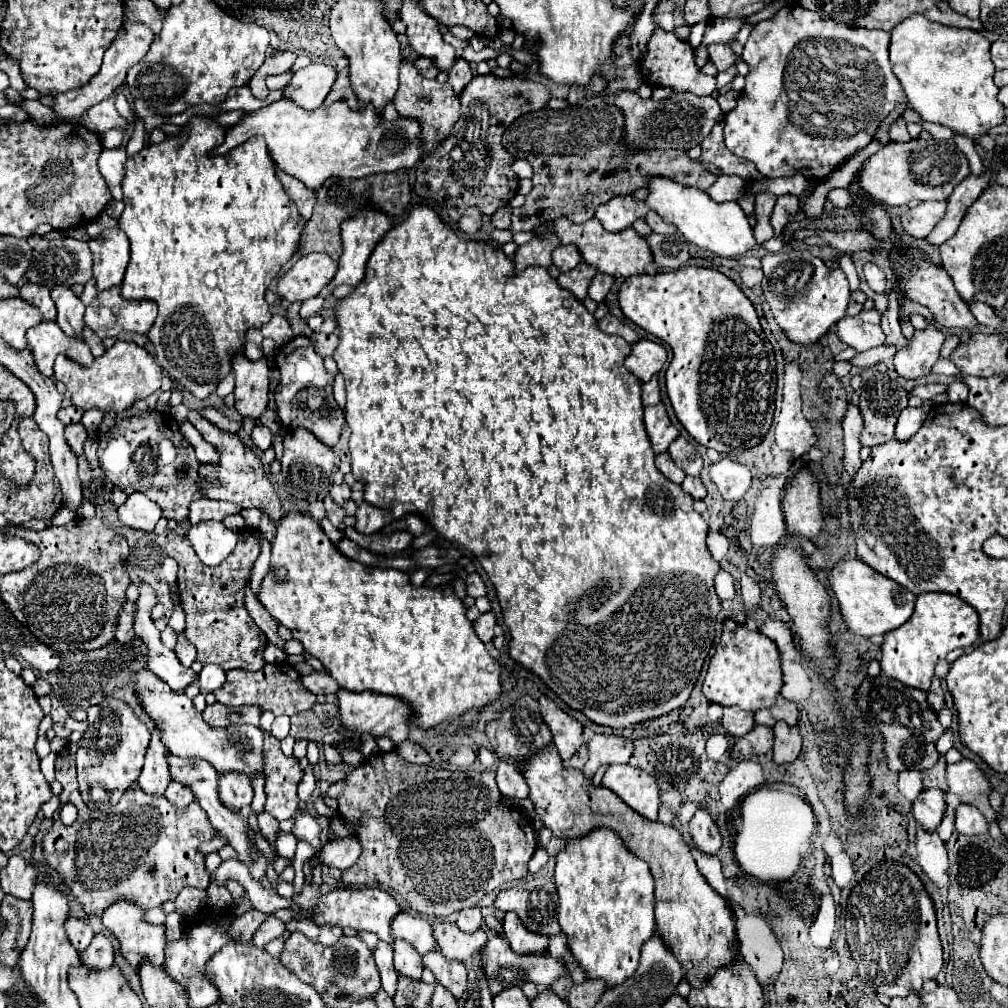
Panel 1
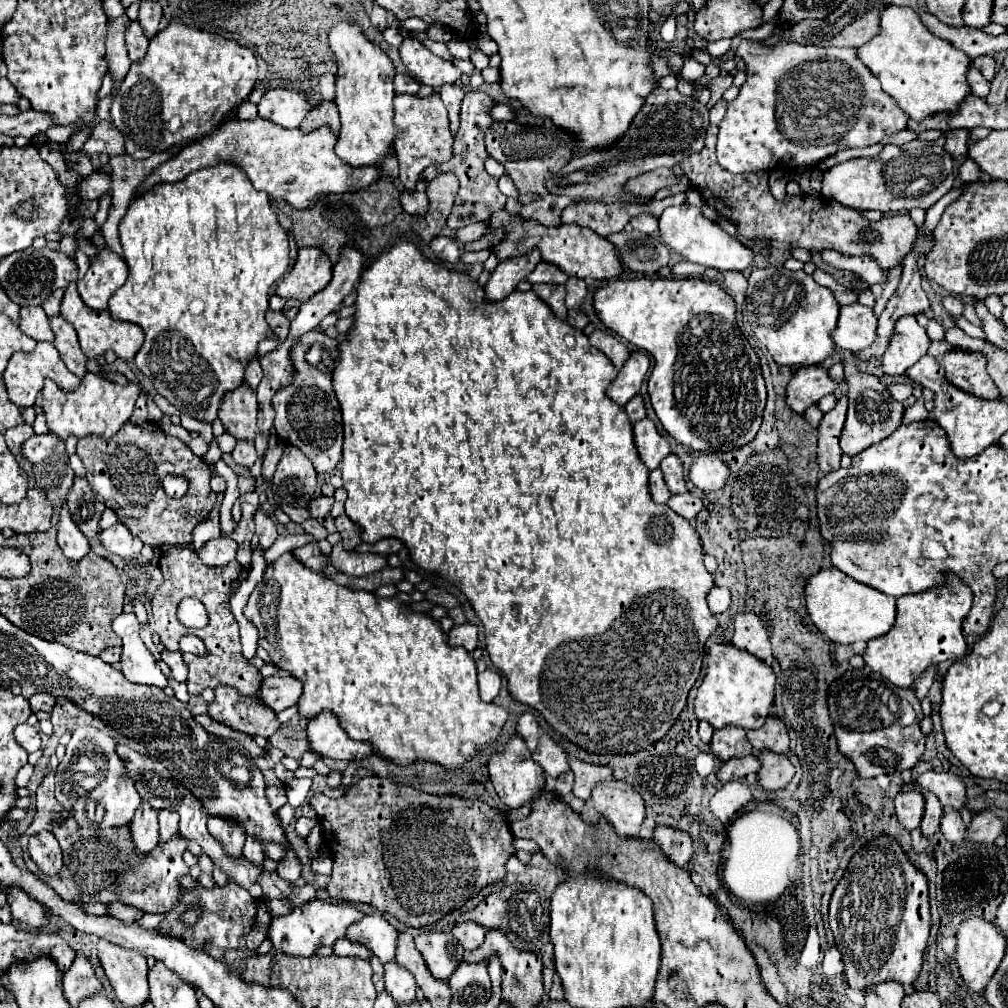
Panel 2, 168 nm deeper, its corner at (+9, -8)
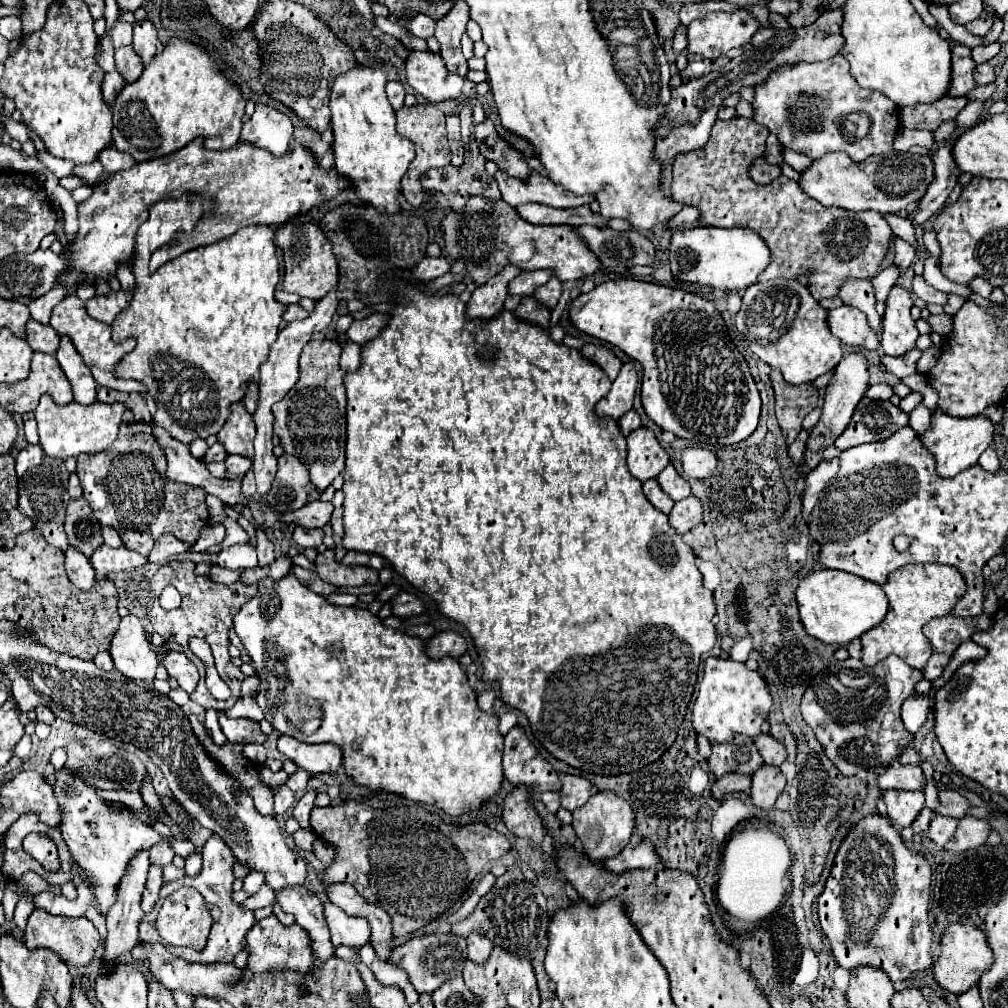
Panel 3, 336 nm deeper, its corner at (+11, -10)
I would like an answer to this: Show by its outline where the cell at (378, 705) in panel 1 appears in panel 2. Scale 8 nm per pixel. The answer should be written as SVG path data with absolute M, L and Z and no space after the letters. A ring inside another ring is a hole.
M321 713L307 725L307 741L309 749L321 757L337 759L337 761L353 761L365 759L373 751L365 741L353 741L349 735L337 725L333 713Z

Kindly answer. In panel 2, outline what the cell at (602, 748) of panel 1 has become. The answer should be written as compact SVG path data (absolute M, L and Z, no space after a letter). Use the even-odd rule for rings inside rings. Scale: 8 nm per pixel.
M569 759L569 767L575 775L573 795L587 801L591 797L591 791L597 783L611 779L611 769L605 765L589 765L579 759Z

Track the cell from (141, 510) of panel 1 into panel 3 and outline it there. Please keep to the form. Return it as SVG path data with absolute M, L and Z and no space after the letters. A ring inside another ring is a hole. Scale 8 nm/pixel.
M99 545L95 553L91 555L91 565L97 575L107 575L107 573L117 573L117 571L129 571L139 565L145 565L147 557L127 549L127 547L109 547L109 545Z

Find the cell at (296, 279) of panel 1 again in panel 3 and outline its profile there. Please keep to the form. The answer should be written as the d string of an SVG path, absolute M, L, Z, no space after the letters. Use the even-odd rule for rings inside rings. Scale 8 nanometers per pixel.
M311 213L297 215L291 221L285 223L283 229L277 231L275 237L277 245L283 247L285 253L285 277L283 277L283 291L287 293L297 293L299 297L311 297L311 299L321 299L327 295L337 285L339 279L339 269L335 255L331 251L329 239L321 233L319 223L311 219Z

